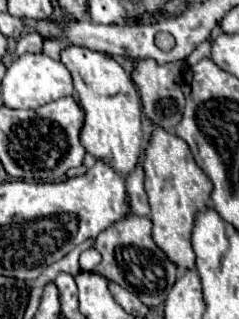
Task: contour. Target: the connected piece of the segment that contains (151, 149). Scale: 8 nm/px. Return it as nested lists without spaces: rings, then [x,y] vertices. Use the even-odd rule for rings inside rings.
[[[152,125],[148,145],[144,149],[144,173],[146,173],[146,193],[152,209],[154,241],[156,245],[182,269],[194,269],[194,251],[190,247],[190,231],[194,225],[194,215],[208,205],[210,199],[210,179],[196,165],[192,151],[184,139],[176,133],[168,133],[160,125]]]

